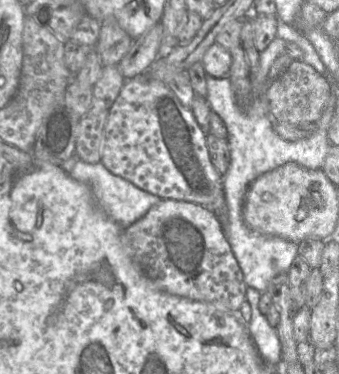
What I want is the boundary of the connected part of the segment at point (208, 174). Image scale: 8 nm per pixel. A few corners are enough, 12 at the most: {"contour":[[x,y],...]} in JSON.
{"contour":[[125,80],[101,162],[161,199],[225,202],[191,108]]}

